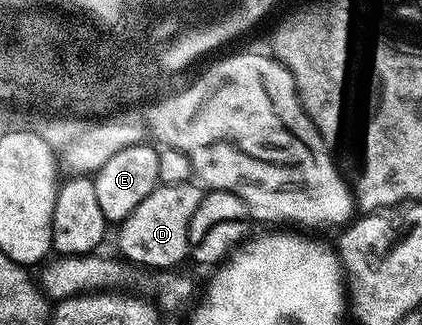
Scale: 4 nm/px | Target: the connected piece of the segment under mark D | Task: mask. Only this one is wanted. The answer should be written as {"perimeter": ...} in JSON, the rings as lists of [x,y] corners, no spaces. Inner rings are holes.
{"perimeter":[[[187,181],[178,184],[160,183],[136,206],[119,224],[119,254],[132,265],[148,267],[144,269],[172,269],[190,255],[188,230],[190,217],[204,200],[205,192],[195,182]]]}

